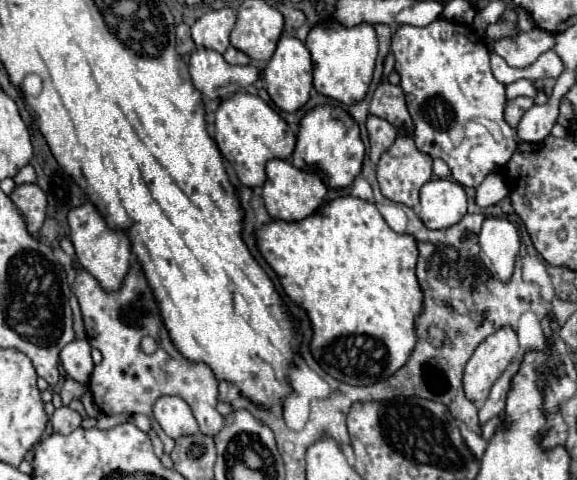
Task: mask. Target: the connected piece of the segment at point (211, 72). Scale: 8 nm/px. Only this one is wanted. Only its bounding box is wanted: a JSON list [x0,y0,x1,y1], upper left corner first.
[189,50,259,100]

